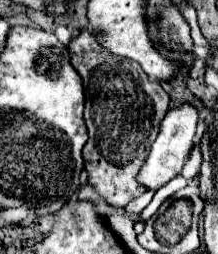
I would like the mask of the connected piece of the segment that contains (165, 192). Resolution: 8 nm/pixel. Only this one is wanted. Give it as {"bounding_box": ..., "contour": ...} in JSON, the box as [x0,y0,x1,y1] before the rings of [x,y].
{"bounding_box":[139,176,193,222],"contour":[[[179,176],[177,179],[172,179],[167,185],[159,189],[159,191],[155,193],[150,204],[141,212],[139,222],[145,222],[150,219],[157,212],[163,202],[165,202],[176,191],[187,187],[191,181],[193,181],[193,179],[185,179],[184,177]]]}

